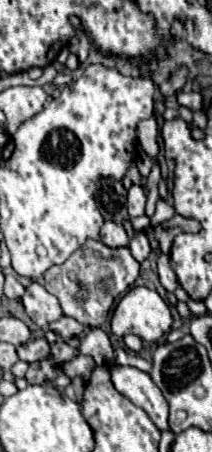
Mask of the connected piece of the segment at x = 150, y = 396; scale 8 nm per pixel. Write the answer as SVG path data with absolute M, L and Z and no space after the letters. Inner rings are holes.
M112 367L114 387L126 395L134 405L142 407L160 431L168 431L168 403L148 373L136 367Z

